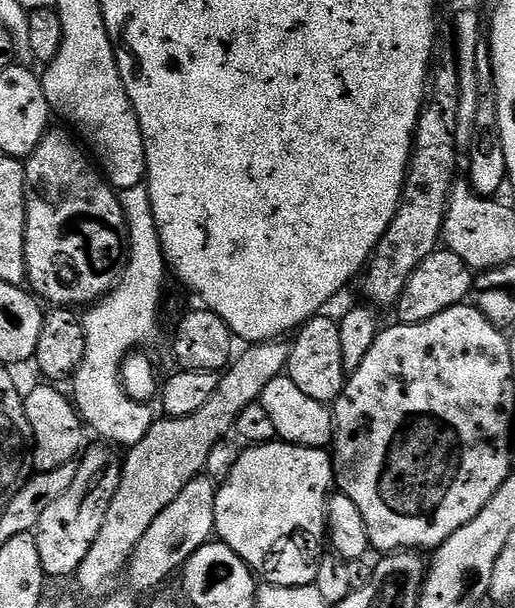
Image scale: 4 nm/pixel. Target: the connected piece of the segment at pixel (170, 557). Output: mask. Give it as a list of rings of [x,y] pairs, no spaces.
[[[209,475],[198,476],[148,526],[144,538],[136,546],[130,556],[130,562],[124,569],[124,580],[130,583],[134,592],[150,592],[158,588],[170,575],[177,573],[202,546],[211,543],[215,535],[214,519],[216,518],[216,494],[218,493],[215,481],[209,480]]]

